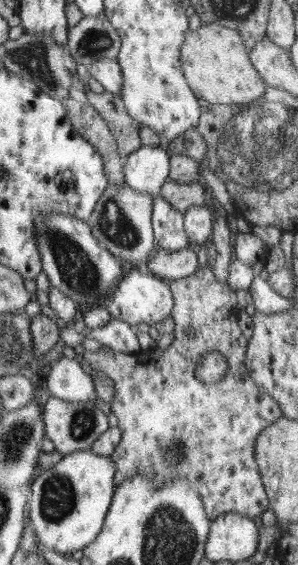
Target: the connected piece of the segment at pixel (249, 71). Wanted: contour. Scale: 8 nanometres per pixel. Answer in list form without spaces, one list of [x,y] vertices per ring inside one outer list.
[[[203,23],[197,30],[186,32],[181,48],[181,63],[189,88],[209,104],[252,104],[264,98],[264,78],[248,60],[241,33],[218,23]]]

